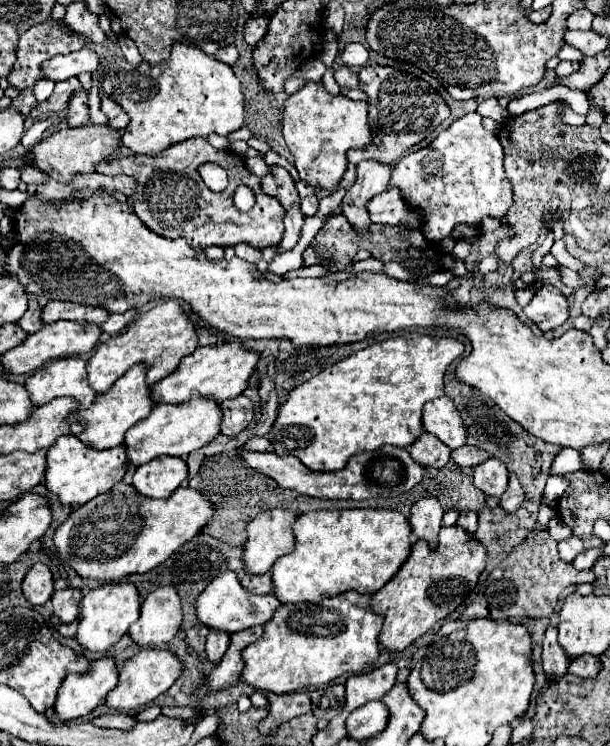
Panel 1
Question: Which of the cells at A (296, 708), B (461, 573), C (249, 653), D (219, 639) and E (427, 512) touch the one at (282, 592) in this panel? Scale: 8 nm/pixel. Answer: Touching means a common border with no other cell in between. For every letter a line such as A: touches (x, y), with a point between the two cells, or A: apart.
A: apart
B: touches (398, 570)
C: touches (328, 597)
D: apart
E: touches (411, 529)

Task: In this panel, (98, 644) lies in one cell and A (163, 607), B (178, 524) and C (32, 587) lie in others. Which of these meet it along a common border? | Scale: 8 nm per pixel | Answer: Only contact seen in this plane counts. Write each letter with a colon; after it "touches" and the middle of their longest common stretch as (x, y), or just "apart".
A: touches (138, 616)
B: touches (115, 581)
C: apart

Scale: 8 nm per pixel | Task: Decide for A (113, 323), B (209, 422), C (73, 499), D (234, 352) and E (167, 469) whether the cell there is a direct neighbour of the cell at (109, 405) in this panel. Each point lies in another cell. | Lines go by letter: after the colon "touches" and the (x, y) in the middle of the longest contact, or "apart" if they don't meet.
A: apart
B: touches (139, 421)
C: touches (96, 448)
D: touches (153, 395)
E: apart

